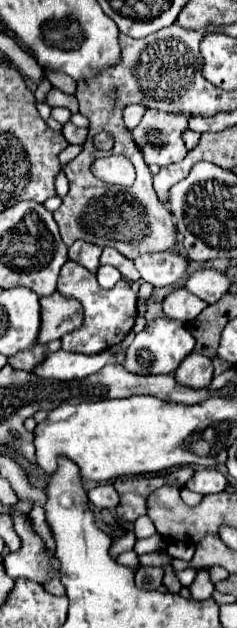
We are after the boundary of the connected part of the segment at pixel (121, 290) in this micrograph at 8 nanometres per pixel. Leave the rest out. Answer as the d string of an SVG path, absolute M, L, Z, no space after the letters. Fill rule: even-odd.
M68 260L58 278L58 290L64 296L78 298L84 306L84 322L78 330L62 336L62 350L78 352L78 354L98 354L104 352L124 340L124 336L132 330L137 317L137 293L132 292L128 280L120 280L114 288L104 290L98 286L96 276L86 270L82 264Z

